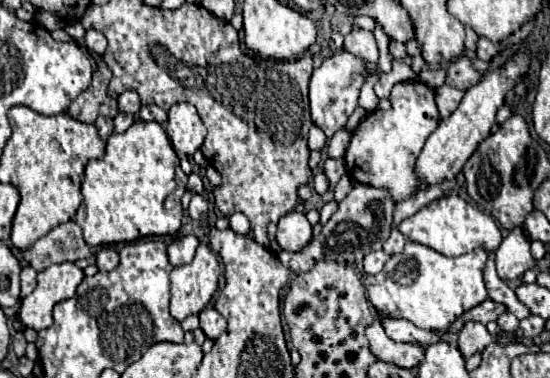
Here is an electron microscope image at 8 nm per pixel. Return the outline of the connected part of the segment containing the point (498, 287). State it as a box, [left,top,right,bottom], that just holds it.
[484,252,528,318]

